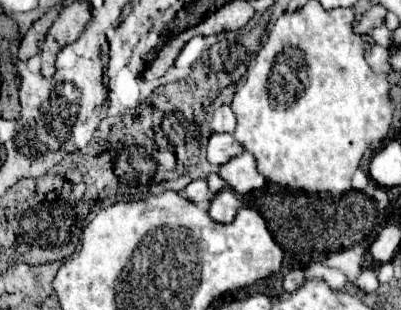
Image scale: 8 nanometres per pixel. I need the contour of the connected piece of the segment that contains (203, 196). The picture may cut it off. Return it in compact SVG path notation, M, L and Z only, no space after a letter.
M196 179L192 181L186 189L184 189L184 195L192 201L192 203L206 203L210 199L210 191L208 191L208 185L204 179Z

